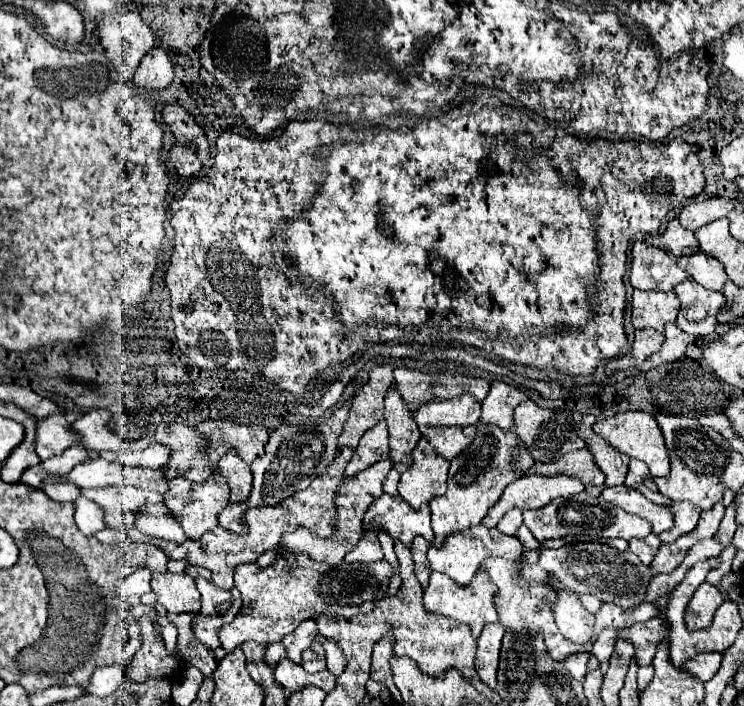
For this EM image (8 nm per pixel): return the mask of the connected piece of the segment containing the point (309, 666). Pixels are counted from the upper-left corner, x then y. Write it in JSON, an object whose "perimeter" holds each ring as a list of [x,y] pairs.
{"perimeter":[[[325,651],[322,652],[322,658],[319,657],[314,661],[303,661],[302,667],[309,673],[314,674],[317,672],[323,671],[323,669],[326,669],[326,656]]]}

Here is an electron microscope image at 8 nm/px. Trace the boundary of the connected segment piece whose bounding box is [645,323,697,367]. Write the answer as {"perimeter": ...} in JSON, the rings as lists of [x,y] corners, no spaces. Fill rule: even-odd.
{"perimeter":[[[669,323],[665,327],[665,343],[659,351],[659,355],[653,355],[647,359],[645,367],[659,367],[663,363],[675,363],[677,359],[681,359],[685,355],[685,349],[689,343],[695,343],[697,337],[691,337],[683,331],[679,331],[679,327],[675,323]]]}

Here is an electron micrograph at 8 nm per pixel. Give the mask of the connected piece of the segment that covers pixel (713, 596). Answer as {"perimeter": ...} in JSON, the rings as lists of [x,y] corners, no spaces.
{"perimeter":[[[707,582],[702,583],[694,593],[685,613],[685,622],[689,630],[709,627],[721,603],[723,603],[721,591]]]}

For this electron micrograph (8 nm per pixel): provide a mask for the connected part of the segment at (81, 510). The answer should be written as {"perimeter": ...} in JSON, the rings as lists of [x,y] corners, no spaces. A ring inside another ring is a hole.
{"perimeter":[[[79,497],[75,501],[75,521],[77,521],[77,527],[89,535],[105,529],[103,511],[93,501],[89,501],[85,497]]]}

